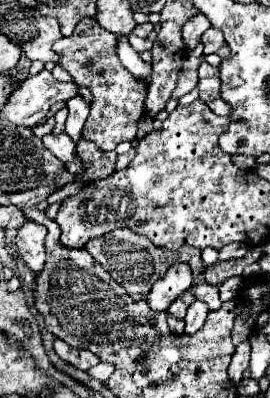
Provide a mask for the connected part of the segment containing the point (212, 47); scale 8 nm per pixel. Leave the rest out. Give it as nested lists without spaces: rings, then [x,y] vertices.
[[[209,28],[205,34],[203,34],[203,40],[207,42],[207,54],[219,54],[221,58],[225,58],[229,54],[229,48],[225,44],[225,38],[223,34],[217,30],[217,28]]]

